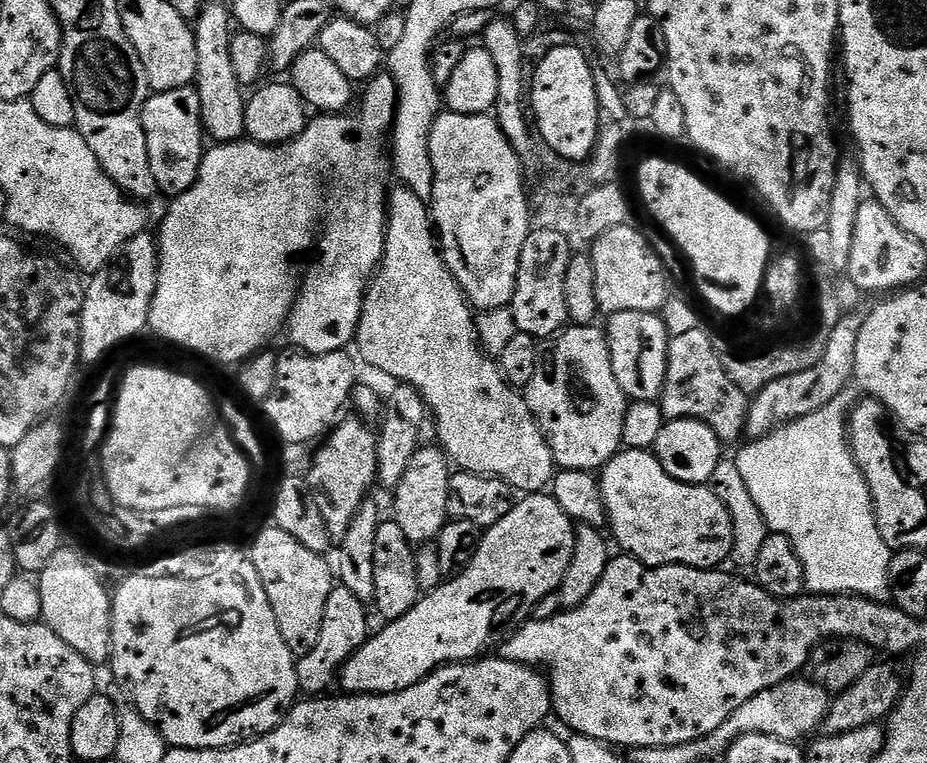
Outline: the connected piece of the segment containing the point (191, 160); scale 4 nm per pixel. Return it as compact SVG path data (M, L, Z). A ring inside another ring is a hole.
M195 86L152 92L142 110L142 130L146 134L146 154L150 158L150 174L154 174L154 182L161 193L165 192L168 198L181 196L198 178L200 163L206 151L206 133L202 122L202 102L198 98Z

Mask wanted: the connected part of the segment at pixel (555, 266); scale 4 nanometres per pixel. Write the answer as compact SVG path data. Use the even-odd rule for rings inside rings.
M531 230L518 258L518 278L510 305L517 332L530 334L538 342L548 342L569 327L566 310L566 269L574 255L573 241L557 231Z

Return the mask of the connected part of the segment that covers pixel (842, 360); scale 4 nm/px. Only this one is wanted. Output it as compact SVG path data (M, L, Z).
M841 315L840 321L834 326L832 337L824 351L824 356L810 370L802 370L802 374L790 374L790 378L778 378L778 382L770 382L761 392L751 397L748 406L748 421L745 433L753 441L770 435L774 429L792 420L802 418L806 414L814 414L814 410L822 410L840 392L845 391L853 383L854 354L858 351L858 334L864 325L864 316Z

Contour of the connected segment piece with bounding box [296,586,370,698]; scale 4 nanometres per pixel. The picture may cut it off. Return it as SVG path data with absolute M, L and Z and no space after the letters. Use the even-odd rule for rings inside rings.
M343 586L333 587L330 599L326 602L326 618L322 622L322 635L310 654L299 657L296 662L298 686L305 697L316 698L327 693L331 684L337 683L340 669L360 647L366 643L370 635L368 629L369 609L350 590Z

